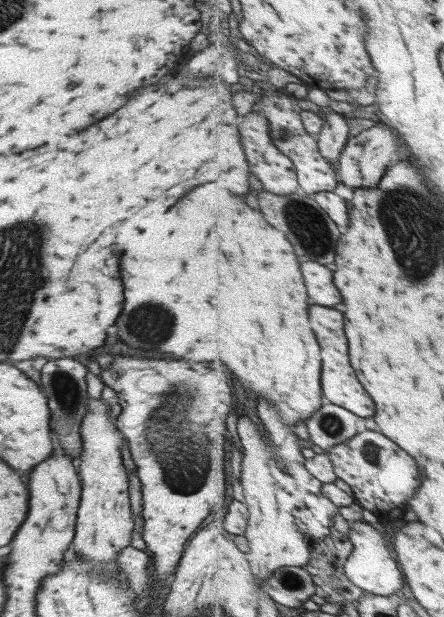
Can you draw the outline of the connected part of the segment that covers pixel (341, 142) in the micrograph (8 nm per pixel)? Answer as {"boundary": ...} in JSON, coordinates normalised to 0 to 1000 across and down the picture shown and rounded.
{"boundary":[[[739,178],[727,188],[732,191],[732,207],[716,220],[725,248],[757,267],[768,267],[773,245],[793,224],[788,203],[784,203],[779,190],[766,186],[766,183]]]}

